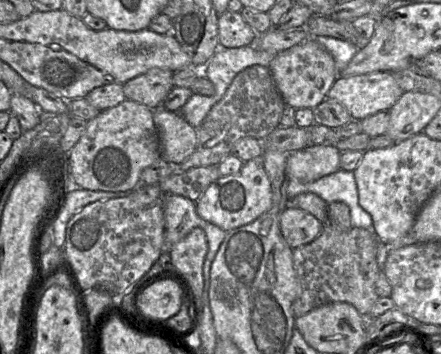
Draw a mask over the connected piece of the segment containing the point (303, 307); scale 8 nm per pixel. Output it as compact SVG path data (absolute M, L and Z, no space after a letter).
M324 224L320 235L312 242L293 249L293 264L299 283L299 295L292 304L295 318L303 316L320 305L333 302L347 302L361 314L369 314L379 296L376 280L379 274L377 262L380 241L375 231L352 227L349 231L339 231L331 224Z

